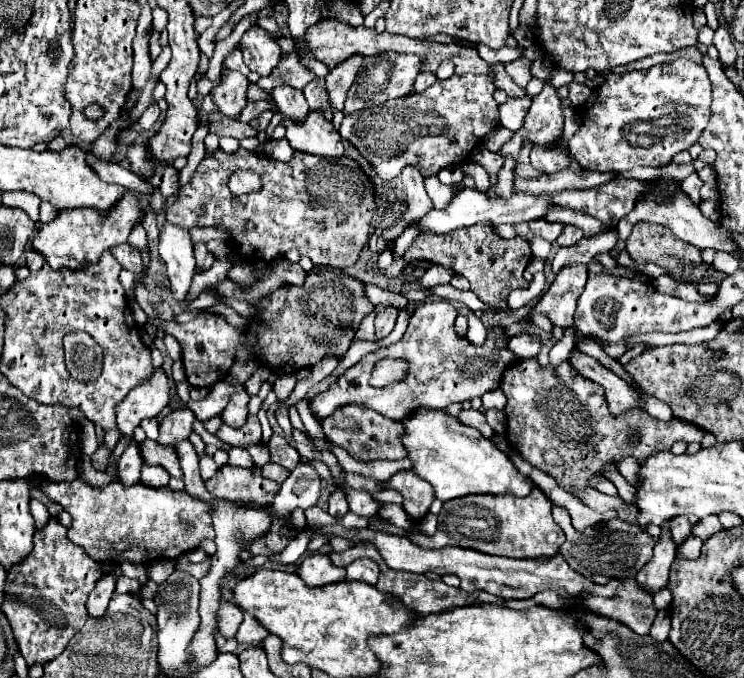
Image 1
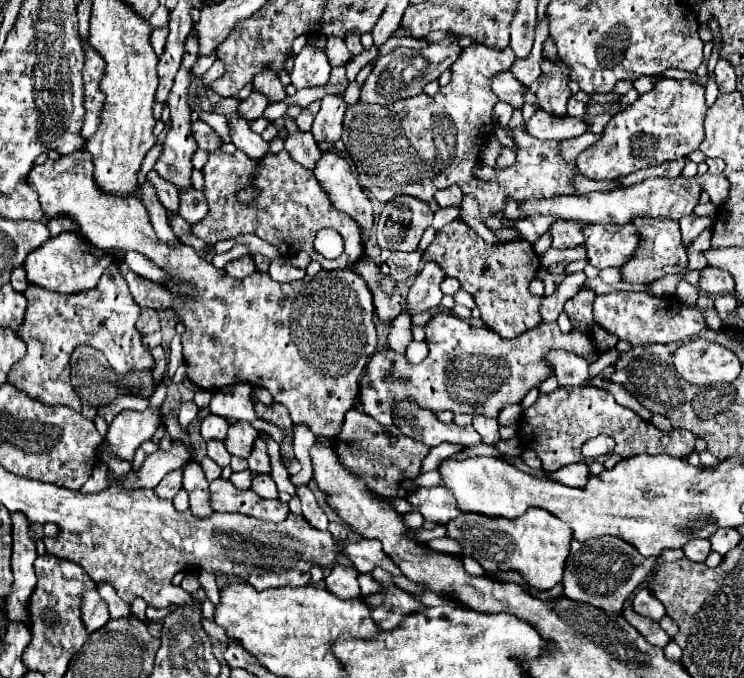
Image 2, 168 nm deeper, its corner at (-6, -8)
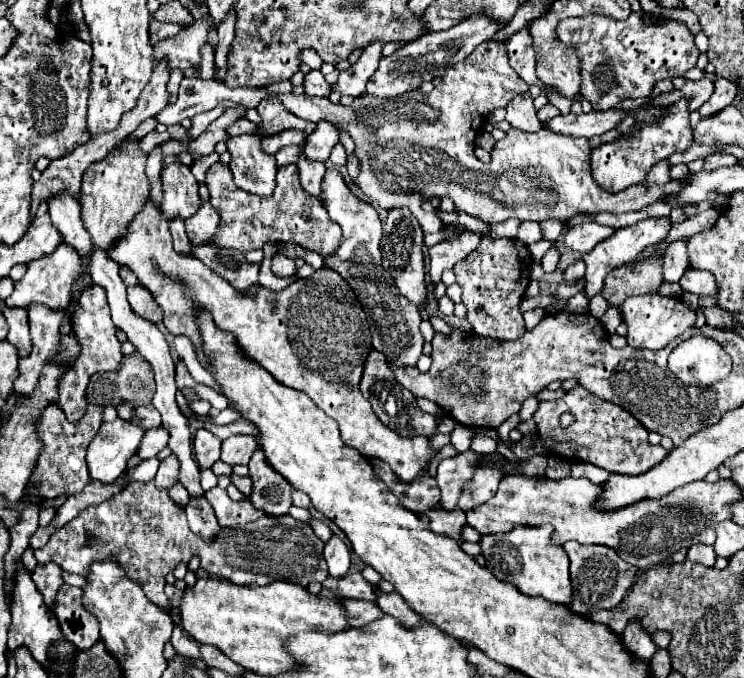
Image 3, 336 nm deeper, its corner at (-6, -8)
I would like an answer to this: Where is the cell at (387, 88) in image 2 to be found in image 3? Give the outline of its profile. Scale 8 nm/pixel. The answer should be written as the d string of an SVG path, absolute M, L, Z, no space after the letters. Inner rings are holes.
M471 16L471 20L463 20L463 24L457 24L455 28L423 34L417 40L409 42L407 46L395 50L395 54L385 56L379 62L379 68L367 82L367 94L381 96L381 98L393 98L393 96L401 96L409 90L419 90L419 86L425 80L443 76L445 68L467 58L481 42L493 38L493 34L497 30L499 30L499 24L491 24L491 20L487 20L487 16Z

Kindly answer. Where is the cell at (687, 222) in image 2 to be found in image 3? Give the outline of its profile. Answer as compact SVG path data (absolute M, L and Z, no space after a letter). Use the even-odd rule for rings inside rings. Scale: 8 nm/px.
M687 238L673 240L665 250L665 266L663 266L663 278L667 282L679 282L685 270L689 268L687 262Z

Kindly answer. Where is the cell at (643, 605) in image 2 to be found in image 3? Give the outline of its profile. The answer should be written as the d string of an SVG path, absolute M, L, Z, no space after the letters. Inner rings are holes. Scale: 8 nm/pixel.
M637 618L625 626L623 644L627 644L627 648L631 648L635 656L643 656L643 660L651 660L653 654L657 652L657 644L653 642L651 632L647 632Z

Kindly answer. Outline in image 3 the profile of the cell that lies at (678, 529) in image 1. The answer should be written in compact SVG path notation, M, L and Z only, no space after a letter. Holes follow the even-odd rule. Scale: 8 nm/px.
M693 544L693 546L687 550L687 560L697 562L697 564L703 564L703 566L713 566L713 564L715 564L713 546L707 546L707 544Z

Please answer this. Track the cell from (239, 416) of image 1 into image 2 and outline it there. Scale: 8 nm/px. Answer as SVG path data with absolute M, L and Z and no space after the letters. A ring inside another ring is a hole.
M239 422L229 428L229 434L225 438L225 448L231 456L249 458L253 442L257 438L259 438L259 432L249 422Z

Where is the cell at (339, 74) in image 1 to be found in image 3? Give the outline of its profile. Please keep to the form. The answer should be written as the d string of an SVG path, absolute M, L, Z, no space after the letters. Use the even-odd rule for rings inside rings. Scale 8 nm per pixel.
M321 120L321 122L317 122L315 130L305 140L305 154L311 160L325 162L329 158L331 148L337 142L339 142L339 130L331 122Z

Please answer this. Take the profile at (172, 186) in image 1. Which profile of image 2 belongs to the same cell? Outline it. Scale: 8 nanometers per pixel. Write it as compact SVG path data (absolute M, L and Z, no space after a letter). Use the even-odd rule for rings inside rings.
M187 190L185 194L181 192L179 194L179 200L181 200L181 210L179 210L179 214L183 216L183 220L187 220L189 224L195 224L195 222L199 222L207 212L209 212L209 208L207 208L207 198L203 196L203 192L201 190Z

